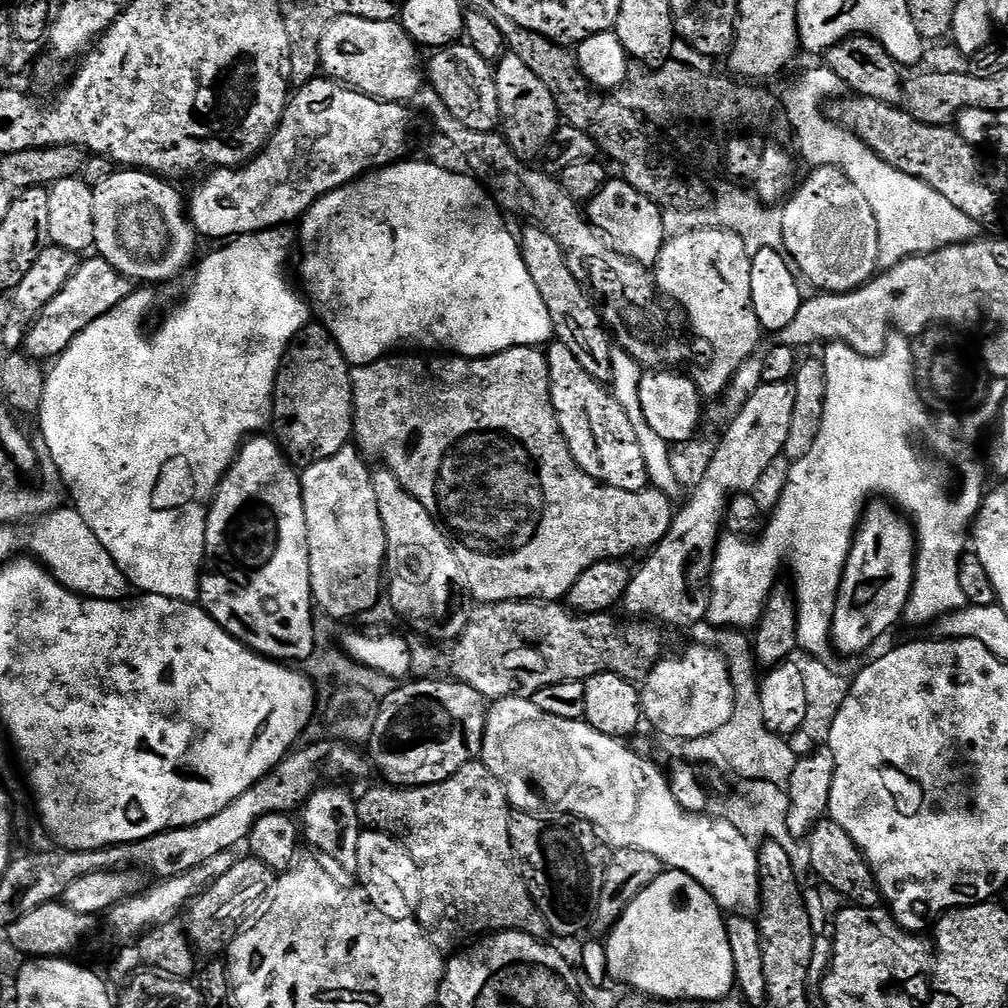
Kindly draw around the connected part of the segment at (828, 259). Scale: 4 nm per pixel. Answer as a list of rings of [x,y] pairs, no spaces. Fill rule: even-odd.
[[[813,167],[808,177],[787,197],[784,213],[779,213],[784,239],[783,251],[798,269],[799,275],[811,282],[813,289],[828,294],[853,292],[877,275],[878,222],[870,202],[841,168]]]

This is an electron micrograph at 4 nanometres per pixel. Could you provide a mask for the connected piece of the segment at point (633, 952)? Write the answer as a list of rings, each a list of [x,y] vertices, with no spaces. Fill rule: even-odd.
[[[675,870],[661,872],[658,879],[650,882],[650,886],[646,886],[646,890],[639,892],[630,902],[630,906],[626,906],[626,910],[622,913],[619,920],[612,925],[607,936],[607,975],[612,980],[614,978],[618,983],[625,984],[628,990],[631,990],[633,993],[651,996],[653,1000],[663,1000],[665,1002],[671,1002],[671,1000],[720,1000],[723,996],[730,995],[736,988],[734,954],[730,954],[730,938],[728,937],[725,913],[717,906],[716,899],[705,888],[698,886],[698,882],[694,882],[694,878],[690,878],[685,872]]]

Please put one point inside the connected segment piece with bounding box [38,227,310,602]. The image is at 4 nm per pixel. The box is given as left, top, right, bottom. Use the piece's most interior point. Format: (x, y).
(142, 428)

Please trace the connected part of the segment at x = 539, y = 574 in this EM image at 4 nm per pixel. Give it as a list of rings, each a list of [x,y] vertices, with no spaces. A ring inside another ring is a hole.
[[[511,347],[510,350],[499,352],[492,356],[483,357],[457,357],[457,356],[441,356],[442,358],[430,358],[428,354],[420,354],[424,356],[396,356],[400,354],[389,354],[383,356],[381,360],[375,360],[369,364],[358,364],[351,369],[352,374],[352,434],[354,437],[354,444],[357,449],[365,457],[380,460],[383,467],[389,468],[394,474],[394,478],[409,492],[412,497],[418,502],[422,502],[422,506],[431,516],[436,519],[436,523],[440,525],[443,533],[448,538],[454,554],[458,558],[458,562],[462,566],[462,570],[466,574],[466,582],[468,583],[468,590],[473,601],[480,604],[504,604],[507,600],[538,600],[541,602],[560,602],[565,599],[570,590],[570,586],[574,586],[574,582],[578,582],[578,578],[588,568],[594,567],[598,562],[603,560],[625,559],[626,557],[636,553],[639,548],[643,550],[651,550],[655,548],[658,541],[665,536],[672,525],[672,517],[674,515],[674,504],[672,508],[673,497],[669,493],[662,492],[658,488],[651,486],[643,488],[641,492],[627,492],[626,490],[618,490],[617,488],[610,488],[595,480],[590,474],[586,474],[581,468],[580,463],[574,458],[574,454],[570,450],[570,446],[566,442],[566,438],[560,429],[560,414],[554,405],[552,405],[552,393],[548,383],[550,382],[550,368],[547,353],[539,347]]]

